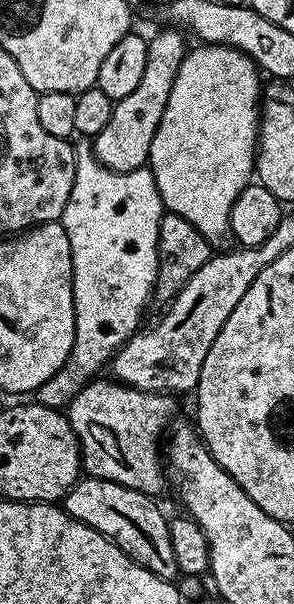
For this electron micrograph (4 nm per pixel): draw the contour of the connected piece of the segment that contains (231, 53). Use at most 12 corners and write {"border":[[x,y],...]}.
{"border":[[180,62],[148,167],[211,246],[256,176],[260,69]]}

